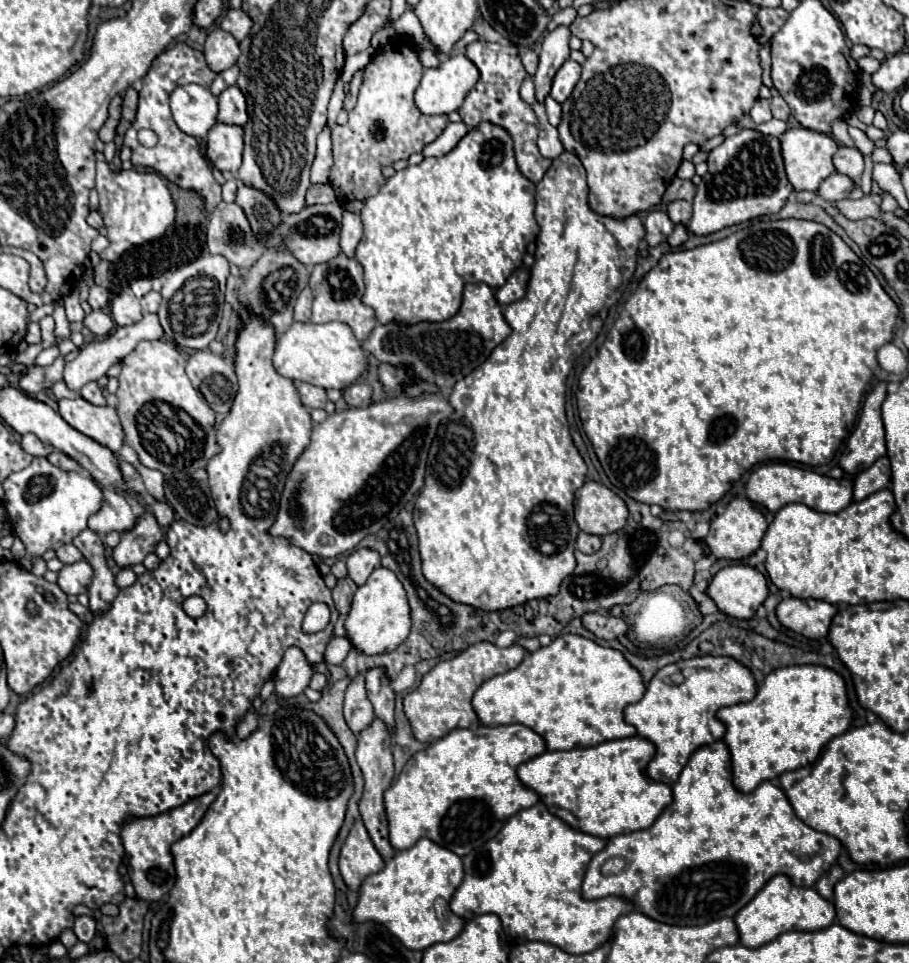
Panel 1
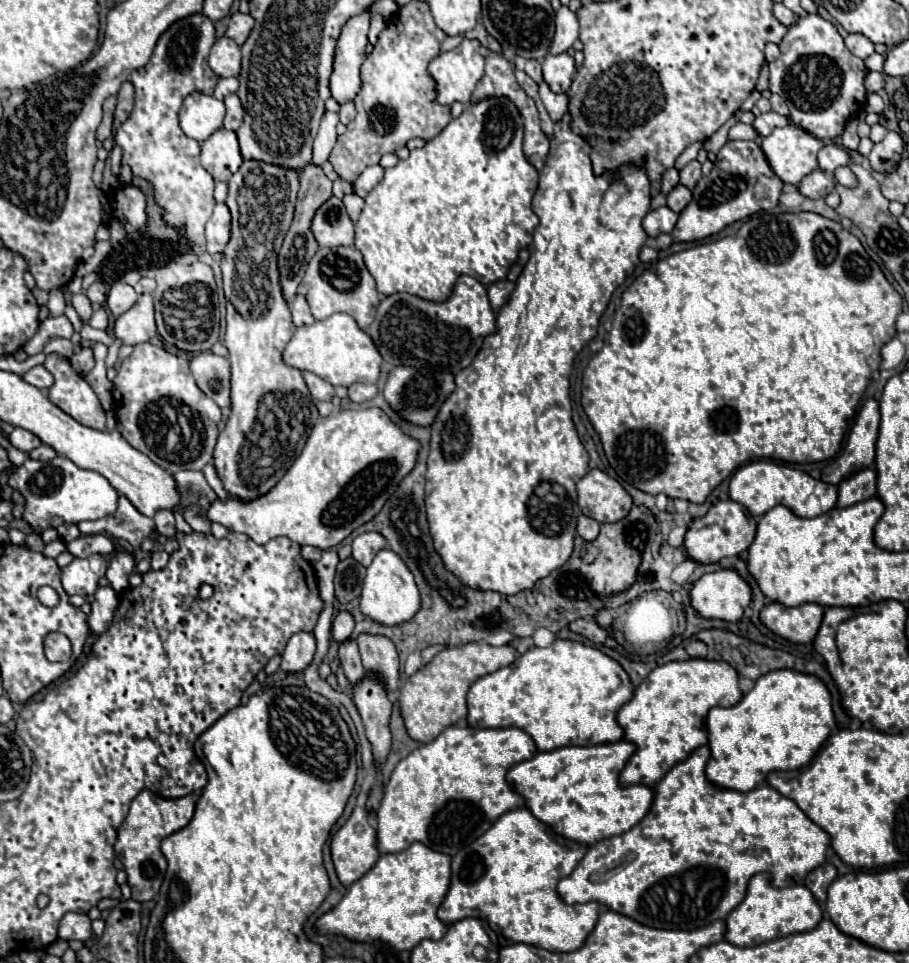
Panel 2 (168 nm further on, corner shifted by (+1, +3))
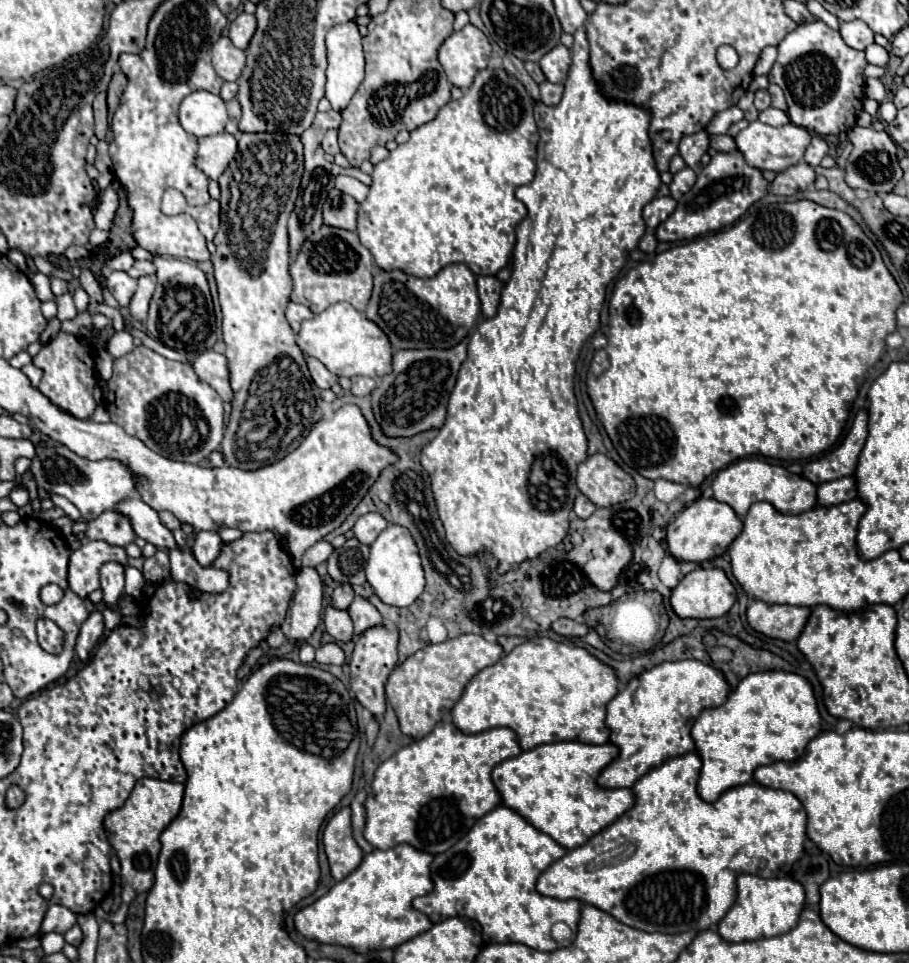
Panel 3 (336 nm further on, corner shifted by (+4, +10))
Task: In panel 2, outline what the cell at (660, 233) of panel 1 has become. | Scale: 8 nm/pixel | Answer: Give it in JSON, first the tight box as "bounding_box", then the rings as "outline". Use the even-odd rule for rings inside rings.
{"bounding_box":[642,206,678,238],"outline":[[[662,206],[662,208],[650,210],[646,214],[642,226],[648,232],[648,236],[656,238],[662,232],[672,232],[674,226],[676,226],[676,222],[678,222],[678,214],[674,214],[668,206]]]}

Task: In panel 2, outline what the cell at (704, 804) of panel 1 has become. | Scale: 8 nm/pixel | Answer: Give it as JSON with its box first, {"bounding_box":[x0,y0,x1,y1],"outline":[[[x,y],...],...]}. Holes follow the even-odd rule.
{"bounding_box":[556,746,830,930],"outline":[[[700,746],[686,762],[678,762],[678,766],[654,786],[654,802],[648,814],[628,832],[590,846],[574,872],[558,882],[556,890],[560,898],[566,904],[598,902],[650,928],[696,930],[724,920],[746,896],[748,880],[754,874],[770,874],[770,882],[778,888],[802,884],[806,874],[826,860],[830,836],[816,826],[794,800],[784,798],[766,784],[746,794],[716,788],[704,776],[708,758],[710,748]]]}

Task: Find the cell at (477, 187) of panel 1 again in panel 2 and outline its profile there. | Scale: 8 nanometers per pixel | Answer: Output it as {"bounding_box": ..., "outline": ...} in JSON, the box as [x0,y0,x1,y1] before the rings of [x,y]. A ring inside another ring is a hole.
{"bounding_box":[356,98,538,302],"outline":[[[484,98],[482,102],[468,104],[464,108],[462,116],[454,118],[438,136],[428,140],[422,148],[410,150],[408,160],[400,160],[394,168],[384,170],[382,182],[366,196],[366,206],[364,206],[364,210],[362,210],[362,214],[356,222],[356,248],[362,252],[364,262],[370,270],[370,274],[376,280],[378,292],[382,292],[384,296],[394,294],[394,292],[410,292],[414,296],[420,296],[420,298],[426,298],[426,300],[432,300],[432,302],[440,302],[440,300],[446,300],[452,294],[454,282],[460,274],[468,274],[468,276],[476,278],[478,282],[482,282],[484,286],[490,286],[492,282],[506,278],[508,270],[512,268],[512,264],[518,258],[518,252],[530,244],[532,232],[538,226],[538,216],[530,208],[532,196],[538,188],[538,172],[528,162],[528,158],[522,150],[522,140],[524,140],[522,116],[520,116],[518,108],[514,106],[514,102],[510,102],[510,98]]]}

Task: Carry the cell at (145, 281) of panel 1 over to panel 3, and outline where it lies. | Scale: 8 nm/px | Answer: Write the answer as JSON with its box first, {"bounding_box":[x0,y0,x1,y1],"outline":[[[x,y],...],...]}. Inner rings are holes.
{"bounding_box":[109,253,135,271],"outline":[[[121,253],[121,255],[117,255],[117,257],[113,257],[111,261],[109,261],[109,269],[117,269],[117,271],[129,271],[135,259],[131,257],[131,253]]]}

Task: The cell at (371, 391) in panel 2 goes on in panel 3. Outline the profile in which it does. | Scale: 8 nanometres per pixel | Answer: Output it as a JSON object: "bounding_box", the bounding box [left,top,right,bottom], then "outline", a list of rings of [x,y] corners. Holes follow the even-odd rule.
{"bounding_box":[351,377,375,397],"outline":[[[353,377],[353,387],[351,387],[353,395],[363,397],[369,395],[373,389],[375,389],[375,381],[371,377]]]}

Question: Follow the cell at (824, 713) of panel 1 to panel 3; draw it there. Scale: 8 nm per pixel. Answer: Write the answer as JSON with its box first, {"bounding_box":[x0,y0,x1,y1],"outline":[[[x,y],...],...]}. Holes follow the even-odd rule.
{"bounding_box":[691,671,821,801],"outline":[[[763,671],[747,675],[729,699],[721,707],[705,709],[691,727],[691,737],[695,741],[697,753],[701,755],[701,775],[697,791],[701,799],[715,801],[723,791],[745,785],[753,781],[753,773],[761,765],[771,765],[775,761],[795,761],[805,753],[805,747],[821,731],[821,715],[817,709],[815,693],[811,683],[795,673],[787,671]]]}

